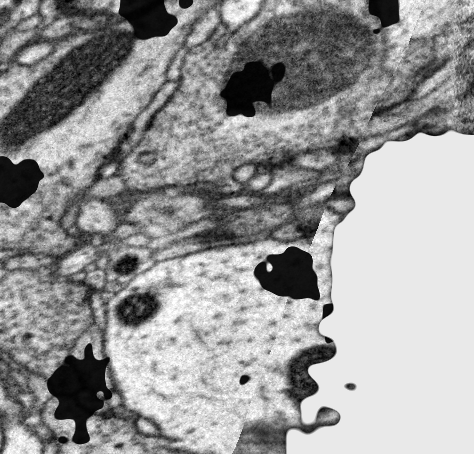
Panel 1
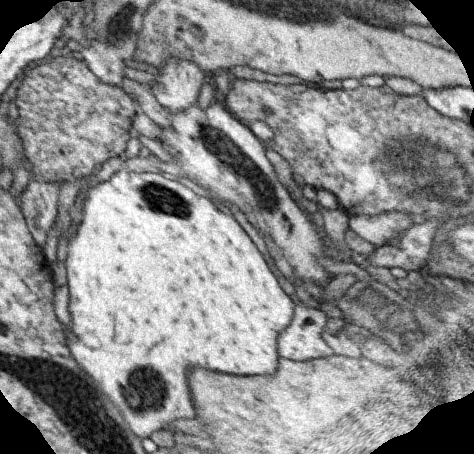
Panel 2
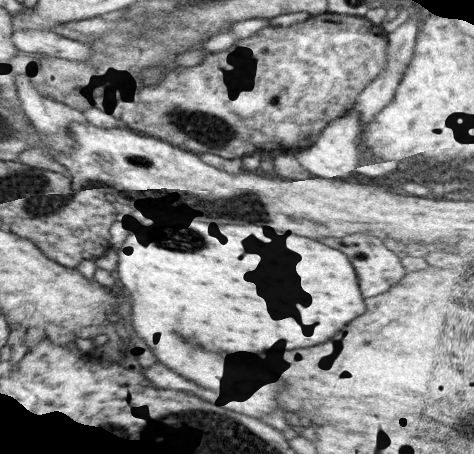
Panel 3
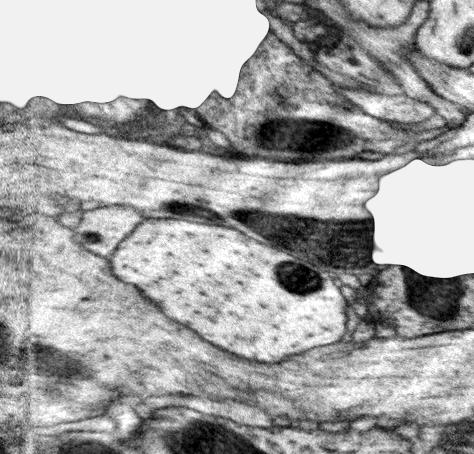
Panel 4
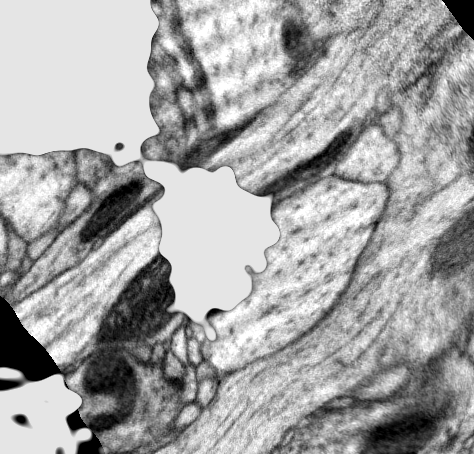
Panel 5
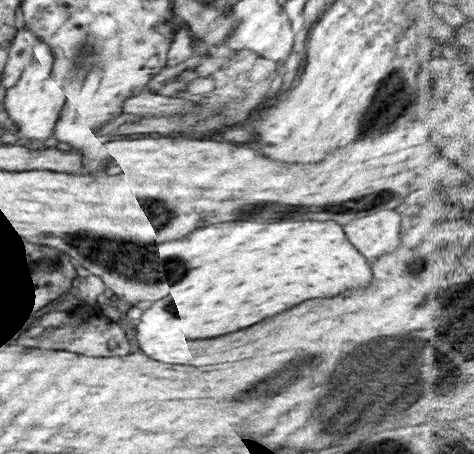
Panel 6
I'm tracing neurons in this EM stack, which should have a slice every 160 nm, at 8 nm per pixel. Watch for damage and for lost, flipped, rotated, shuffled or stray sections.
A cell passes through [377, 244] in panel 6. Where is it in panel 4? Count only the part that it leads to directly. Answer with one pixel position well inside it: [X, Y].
[101, 230]

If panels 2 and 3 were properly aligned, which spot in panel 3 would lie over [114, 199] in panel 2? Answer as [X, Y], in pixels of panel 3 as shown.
[136, 258]

